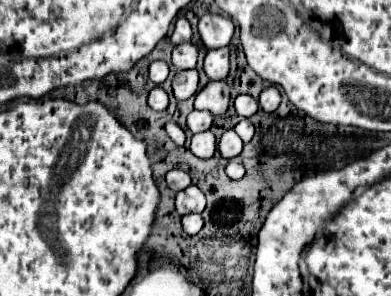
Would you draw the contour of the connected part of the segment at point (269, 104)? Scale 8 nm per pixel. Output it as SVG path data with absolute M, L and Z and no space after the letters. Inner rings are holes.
M266 87L262 93L260 93L260 99L258 99L260 107L266 111L266 113L272 113L278 109L280 105L280 91L276 87Z

